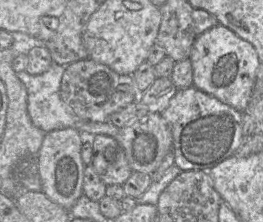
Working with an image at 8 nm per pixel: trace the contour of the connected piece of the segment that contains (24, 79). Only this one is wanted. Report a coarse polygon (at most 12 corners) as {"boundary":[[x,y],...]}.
{"boundary":[[68,65],[17,73],[32,123],[44,133],[75,128],[115,138],[109,122],[81,120],[61,99]]}

